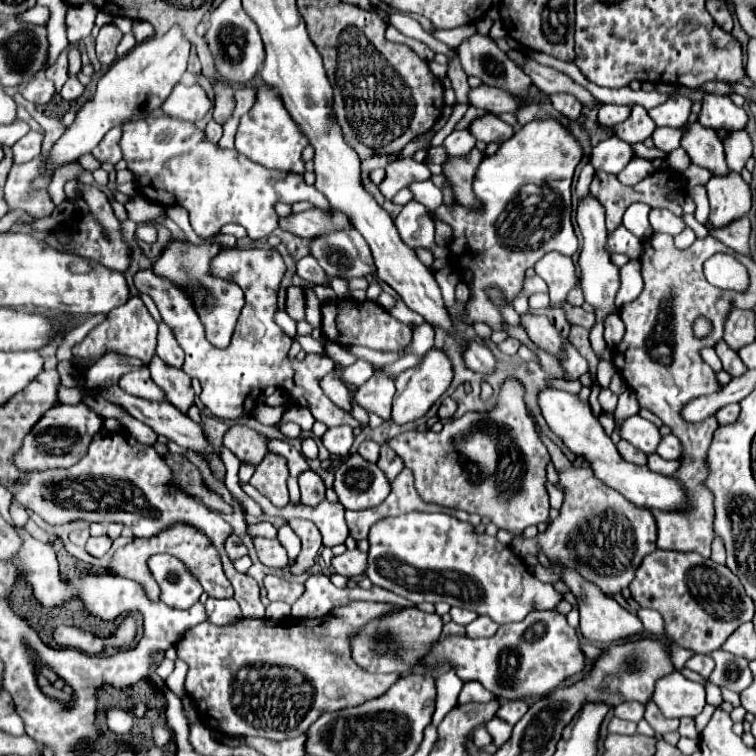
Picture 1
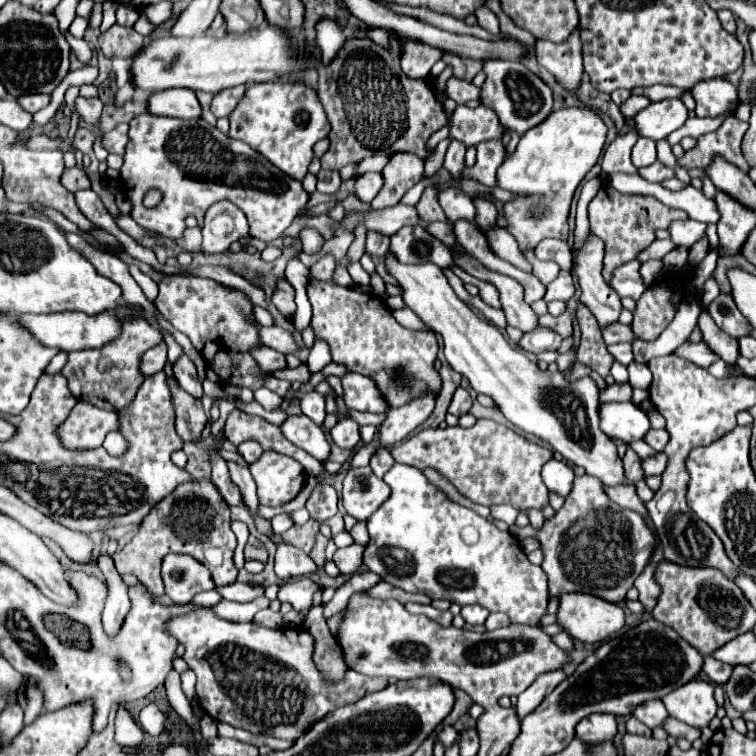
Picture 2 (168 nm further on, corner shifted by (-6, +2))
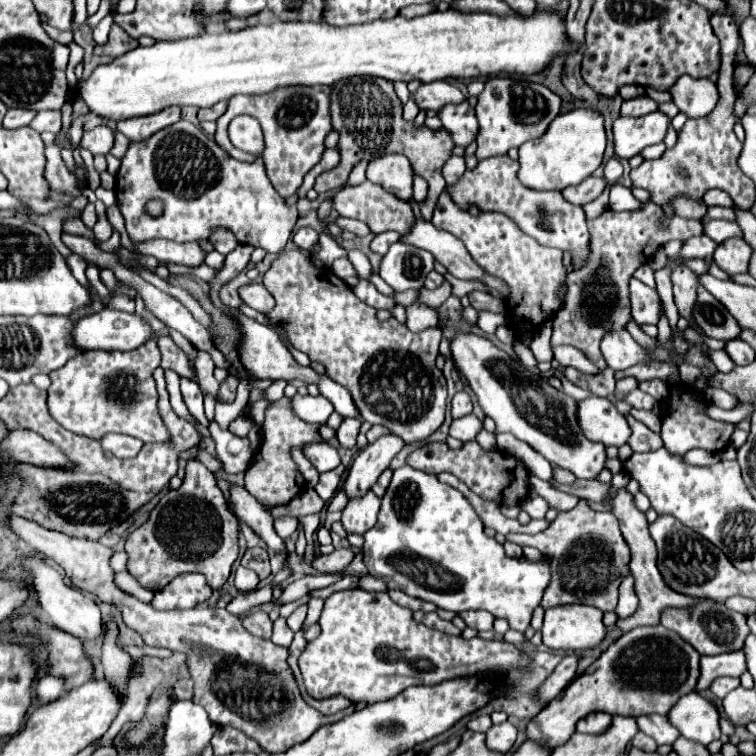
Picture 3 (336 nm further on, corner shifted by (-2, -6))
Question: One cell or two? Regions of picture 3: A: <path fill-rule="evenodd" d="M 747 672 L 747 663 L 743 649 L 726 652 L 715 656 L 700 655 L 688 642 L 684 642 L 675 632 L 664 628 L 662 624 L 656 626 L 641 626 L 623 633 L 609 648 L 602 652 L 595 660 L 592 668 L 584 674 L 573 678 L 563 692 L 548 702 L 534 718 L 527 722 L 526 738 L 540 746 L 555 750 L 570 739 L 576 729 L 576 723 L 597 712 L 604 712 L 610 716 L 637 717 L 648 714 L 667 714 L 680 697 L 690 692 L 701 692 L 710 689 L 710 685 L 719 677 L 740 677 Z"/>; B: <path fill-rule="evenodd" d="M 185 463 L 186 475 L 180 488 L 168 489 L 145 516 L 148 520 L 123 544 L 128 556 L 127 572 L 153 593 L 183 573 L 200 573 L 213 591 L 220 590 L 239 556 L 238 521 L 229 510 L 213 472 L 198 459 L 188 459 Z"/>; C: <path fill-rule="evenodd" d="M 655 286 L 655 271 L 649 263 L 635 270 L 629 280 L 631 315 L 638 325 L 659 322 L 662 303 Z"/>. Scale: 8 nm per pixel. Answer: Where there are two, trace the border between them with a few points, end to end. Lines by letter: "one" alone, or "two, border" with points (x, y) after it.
A: two, border (701, 655), (698, 660), (698, 677), (695, 690)
B: one
C: two, border (632, 277), (640, 279), (654, 289)

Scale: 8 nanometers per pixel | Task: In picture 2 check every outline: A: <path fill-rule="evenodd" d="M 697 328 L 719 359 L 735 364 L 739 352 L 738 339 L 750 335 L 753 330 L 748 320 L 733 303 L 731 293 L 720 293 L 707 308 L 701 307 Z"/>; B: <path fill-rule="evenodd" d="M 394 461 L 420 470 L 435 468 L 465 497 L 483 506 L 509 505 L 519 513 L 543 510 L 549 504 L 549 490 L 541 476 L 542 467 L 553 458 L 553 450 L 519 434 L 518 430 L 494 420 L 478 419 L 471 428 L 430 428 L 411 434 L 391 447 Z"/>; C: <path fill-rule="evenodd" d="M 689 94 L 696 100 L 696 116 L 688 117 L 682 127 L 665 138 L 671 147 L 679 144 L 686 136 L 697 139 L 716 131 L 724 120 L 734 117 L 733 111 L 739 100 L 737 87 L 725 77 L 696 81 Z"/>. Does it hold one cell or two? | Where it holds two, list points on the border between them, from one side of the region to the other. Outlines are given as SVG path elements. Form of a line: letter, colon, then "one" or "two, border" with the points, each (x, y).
A: two, border (707, 308), (715, 325), (737, 339)
B: one
C: two, border (732, 111), (729, 110), (714, 116), (696, 116)

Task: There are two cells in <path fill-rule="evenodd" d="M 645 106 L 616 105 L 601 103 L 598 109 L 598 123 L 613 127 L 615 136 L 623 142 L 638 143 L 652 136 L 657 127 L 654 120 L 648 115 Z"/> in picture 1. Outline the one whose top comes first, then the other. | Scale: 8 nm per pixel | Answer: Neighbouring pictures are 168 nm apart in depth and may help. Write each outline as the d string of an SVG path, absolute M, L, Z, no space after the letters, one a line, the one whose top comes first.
M601 103L598 109L598 123L599 126L617 126L622 124L630 115L631 105L616 105Z
M641 104L631 105L628 118L622 124L613 126L615 136L627 143L641 143L646 138L651 137L657 126L654 120L648 115L648 111Z

